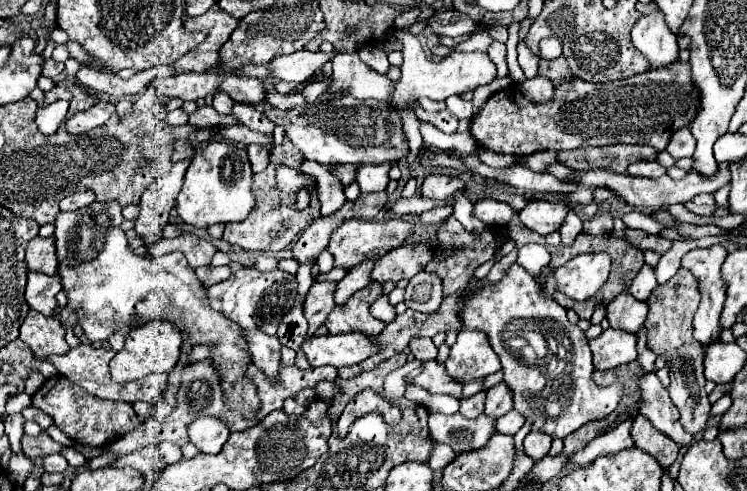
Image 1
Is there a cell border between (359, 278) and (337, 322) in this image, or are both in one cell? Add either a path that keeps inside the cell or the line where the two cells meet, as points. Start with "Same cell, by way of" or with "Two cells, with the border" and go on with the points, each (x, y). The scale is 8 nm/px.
Two cells, with the border (335, 306), (345, 305), (348, 299), (354, 296), (354, 293), (364, 289), (371, 282)

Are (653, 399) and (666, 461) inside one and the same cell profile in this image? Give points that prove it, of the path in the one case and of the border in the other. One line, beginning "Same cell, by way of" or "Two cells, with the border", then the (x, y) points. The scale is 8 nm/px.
Two cells, with the border (639, 414), (644, 415), (660, 433), (663, 433), (668, 439), (675, 441), (676, 445), (679, 445), (682, 449)

